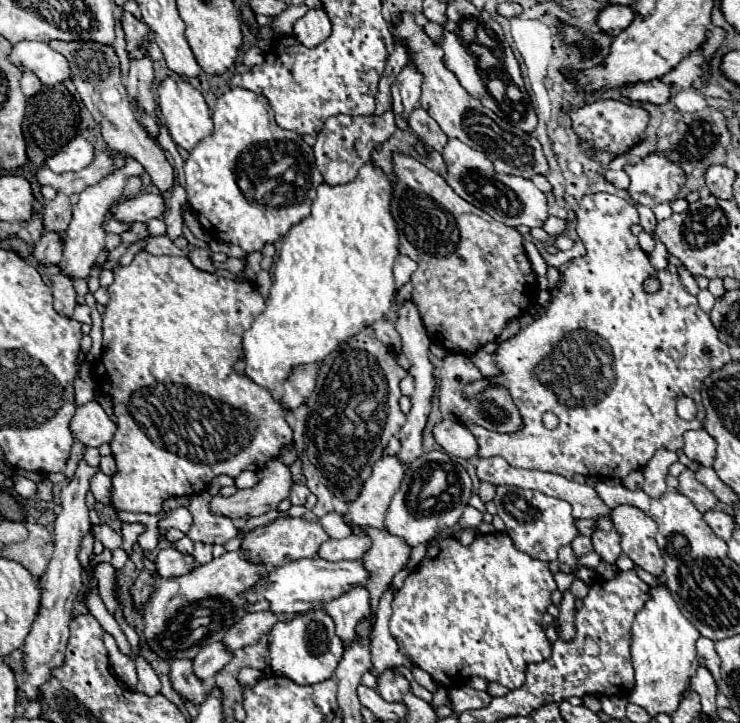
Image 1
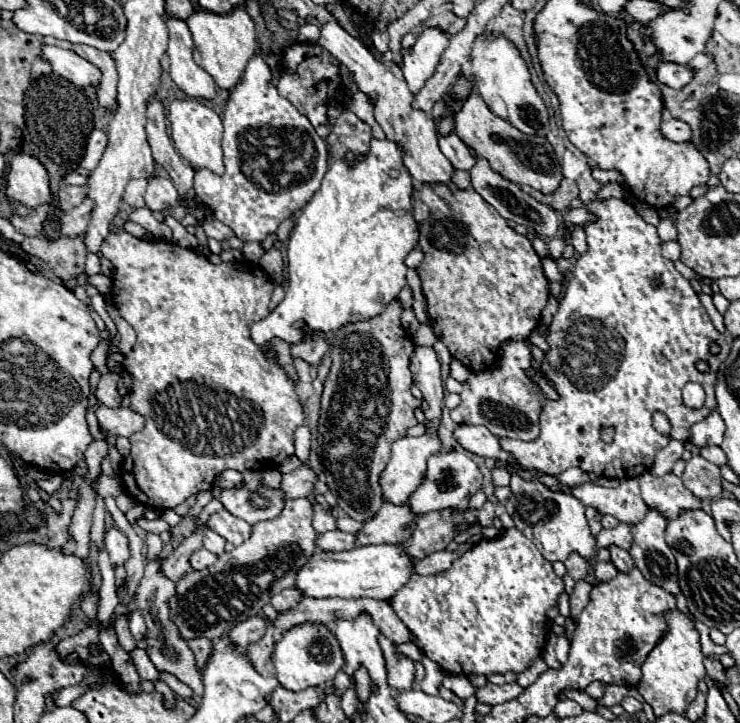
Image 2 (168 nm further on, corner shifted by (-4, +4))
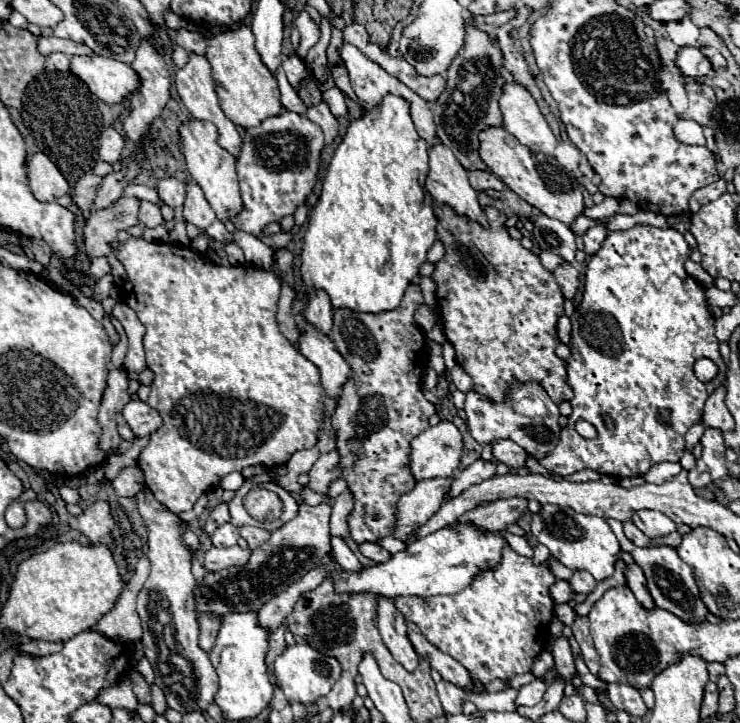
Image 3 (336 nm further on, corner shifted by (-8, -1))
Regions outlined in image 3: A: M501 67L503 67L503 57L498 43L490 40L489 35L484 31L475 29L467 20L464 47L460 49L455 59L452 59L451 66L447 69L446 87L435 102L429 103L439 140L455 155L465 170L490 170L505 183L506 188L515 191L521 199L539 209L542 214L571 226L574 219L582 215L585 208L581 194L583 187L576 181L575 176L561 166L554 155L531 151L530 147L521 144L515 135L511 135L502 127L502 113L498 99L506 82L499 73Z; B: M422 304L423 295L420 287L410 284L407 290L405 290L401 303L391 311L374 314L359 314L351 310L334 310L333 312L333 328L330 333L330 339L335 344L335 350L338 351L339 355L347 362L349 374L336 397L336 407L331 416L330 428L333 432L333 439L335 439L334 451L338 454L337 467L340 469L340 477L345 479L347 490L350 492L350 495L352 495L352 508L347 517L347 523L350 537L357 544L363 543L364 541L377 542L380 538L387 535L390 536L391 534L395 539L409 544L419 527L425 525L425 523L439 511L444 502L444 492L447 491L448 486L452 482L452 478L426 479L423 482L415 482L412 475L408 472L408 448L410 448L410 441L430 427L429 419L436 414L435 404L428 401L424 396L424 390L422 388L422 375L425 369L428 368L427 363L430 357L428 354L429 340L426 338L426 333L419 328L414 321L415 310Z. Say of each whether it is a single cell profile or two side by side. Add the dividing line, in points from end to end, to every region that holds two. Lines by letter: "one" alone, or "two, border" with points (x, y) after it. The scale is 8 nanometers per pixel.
A: two, border (501, 126), (486, 126), (477, 135), (478, 157), (488, 169)
B: two, border (416, 482), (396, 501), (394, 523), (391, 526), (392, 533)

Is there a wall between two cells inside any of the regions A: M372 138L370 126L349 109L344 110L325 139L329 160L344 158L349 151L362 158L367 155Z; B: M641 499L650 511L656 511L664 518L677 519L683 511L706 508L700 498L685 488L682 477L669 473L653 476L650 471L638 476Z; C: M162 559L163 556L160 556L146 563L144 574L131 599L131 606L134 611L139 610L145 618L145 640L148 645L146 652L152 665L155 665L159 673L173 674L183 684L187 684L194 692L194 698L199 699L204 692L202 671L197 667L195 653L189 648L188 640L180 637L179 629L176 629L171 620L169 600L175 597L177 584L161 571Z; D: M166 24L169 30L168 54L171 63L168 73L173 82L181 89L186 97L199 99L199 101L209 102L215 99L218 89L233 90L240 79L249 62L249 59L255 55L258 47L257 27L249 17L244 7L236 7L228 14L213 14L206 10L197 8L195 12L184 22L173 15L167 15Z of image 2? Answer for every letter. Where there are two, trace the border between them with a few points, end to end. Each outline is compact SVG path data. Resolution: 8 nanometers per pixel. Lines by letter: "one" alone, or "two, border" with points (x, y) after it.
A: one
B: one
C: one
D: two, border (186, 22), (193, 42), (193, 59), (218, 88)

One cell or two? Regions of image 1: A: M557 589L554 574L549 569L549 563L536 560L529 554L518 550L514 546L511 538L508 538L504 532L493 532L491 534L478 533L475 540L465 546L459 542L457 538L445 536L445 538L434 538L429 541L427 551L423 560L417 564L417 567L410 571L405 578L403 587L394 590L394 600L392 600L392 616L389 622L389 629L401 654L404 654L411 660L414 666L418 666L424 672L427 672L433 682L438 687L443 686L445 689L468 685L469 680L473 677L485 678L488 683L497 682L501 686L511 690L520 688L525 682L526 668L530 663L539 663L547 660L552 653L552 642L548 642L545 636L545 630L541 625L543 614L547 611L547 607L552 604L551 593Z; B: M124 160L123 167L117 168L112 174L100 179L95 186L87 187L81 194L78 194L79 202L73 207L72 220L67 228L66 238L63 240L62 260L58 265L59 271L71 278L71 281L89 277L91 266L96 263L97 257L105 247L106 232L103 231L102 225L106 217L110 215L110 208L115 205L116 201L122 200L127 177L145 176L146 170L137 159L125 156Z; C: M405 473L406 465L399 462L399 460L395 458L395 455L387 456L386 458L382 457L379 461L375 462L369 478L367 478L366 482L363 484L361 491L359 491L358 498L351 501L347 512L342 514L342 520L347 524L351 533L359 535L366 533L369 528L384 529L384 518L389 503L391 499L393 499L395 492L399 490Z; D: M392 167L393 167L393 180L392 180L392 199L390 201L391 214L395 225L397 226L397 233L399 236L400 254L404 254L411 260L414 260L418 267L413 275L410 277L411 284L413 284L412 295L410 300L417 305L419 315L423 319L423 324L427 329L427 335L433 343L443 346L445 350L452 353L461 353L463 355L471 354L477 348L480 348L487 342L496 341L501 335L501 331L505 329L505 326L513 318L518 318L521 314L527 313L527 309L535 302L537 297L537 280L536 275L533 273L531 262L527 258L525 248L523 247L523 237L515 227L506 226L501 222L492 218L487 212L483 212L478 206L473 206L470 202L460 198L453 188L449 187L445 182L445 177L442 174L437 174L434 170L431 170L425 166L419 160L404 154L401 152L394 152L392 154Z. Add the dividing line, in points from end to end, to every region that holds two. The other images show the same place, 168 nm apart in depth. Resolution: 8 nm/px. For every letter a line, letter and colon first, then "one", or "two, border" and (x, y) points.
A: one
B: one
C: one
D: one

